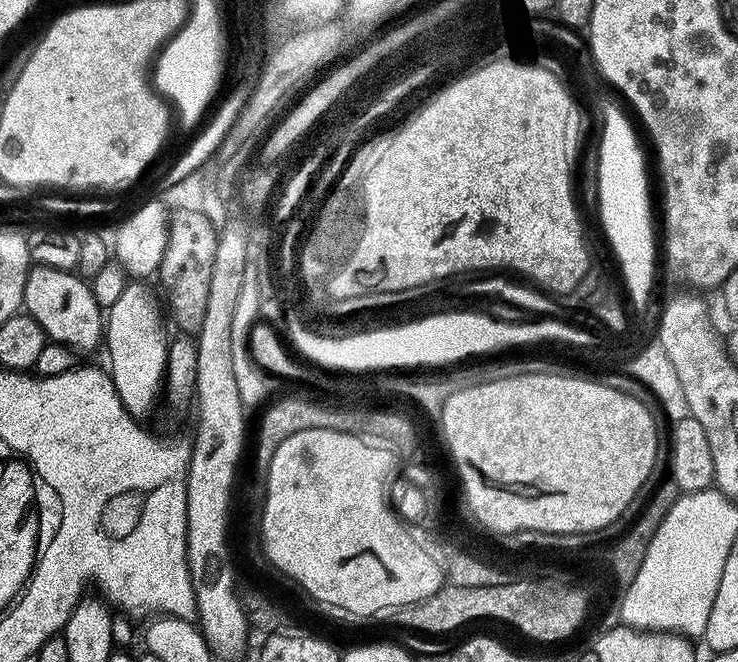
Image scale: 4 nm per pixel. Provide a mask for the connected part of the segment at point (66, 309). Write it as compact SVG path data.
M36 264L28 269L24 287L23 311L42 326L53 345L71 349L76 354L101 347L105 335L105 313L94 298L92 285L75 271Z

